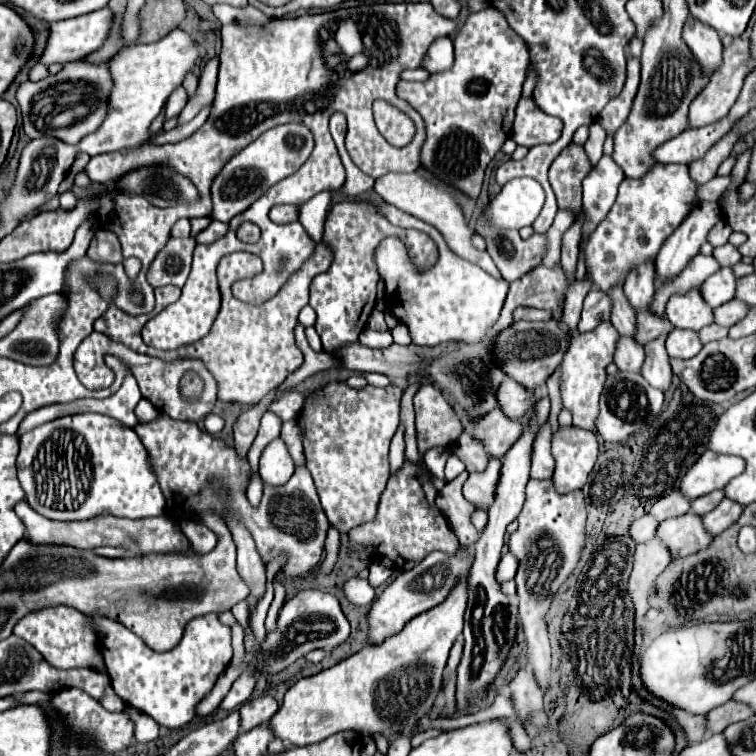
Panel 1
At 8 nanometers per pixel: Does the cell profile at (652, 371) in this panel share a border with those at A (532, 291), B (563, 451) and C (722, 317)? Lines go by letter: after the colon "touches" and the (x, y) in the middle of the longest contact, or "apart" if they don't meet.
A: apart
B: apart
C: apart

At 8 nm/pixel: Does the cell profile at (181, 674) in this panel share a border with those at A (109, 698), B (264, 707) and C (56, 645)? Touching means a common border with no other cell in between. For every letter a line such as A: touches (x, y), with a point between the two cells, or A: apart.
A: touches (117, 694)
B: apart
C: touches (99, 643)

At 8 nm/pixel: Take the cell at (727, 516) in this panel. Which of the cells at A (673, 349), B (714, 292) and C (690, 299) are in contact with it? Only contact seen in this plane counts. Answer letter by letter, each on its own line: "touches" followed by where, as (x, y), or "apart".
A: apart
B: apart
C: apart

